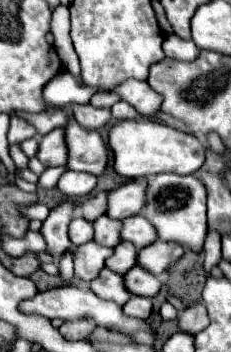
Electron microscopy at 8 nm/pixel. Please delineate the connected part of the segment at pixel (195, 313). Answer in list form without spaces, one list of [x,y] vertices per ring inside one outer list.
[[[193,303],[189,305],[183,313],[179,313],[179,329],[185,333],[199,333],[209,325],[207,309],[203,303]]]

